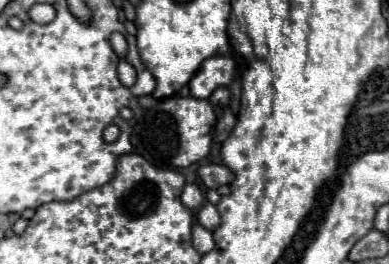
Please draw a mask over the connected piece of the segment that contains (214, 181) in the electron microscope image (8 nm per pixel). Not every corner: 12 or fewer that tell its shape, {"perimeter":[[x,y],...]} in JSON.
{"perimeter":[[205,165],[199,179],[207,189],[231,185],[233,173],[225,165]]}

